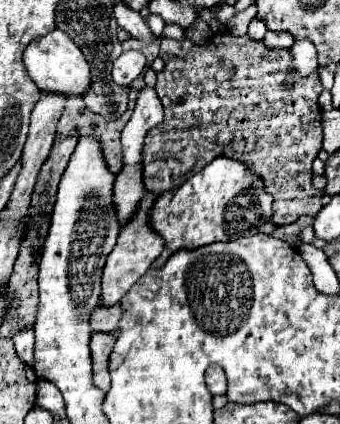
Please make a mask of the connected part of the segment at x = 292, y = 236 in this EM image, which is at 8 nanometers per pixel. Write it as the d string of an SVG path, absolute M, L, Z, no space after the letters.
M300 217L296 223L292 223L292 225L282 225L282 227L278 227L276 229L276 233L274 233L274 237L280 237L282 241L288 241L290 245L298 245L300 243L300 229L302 227L308 227L308 225L312 225L314 223L314 217Z

